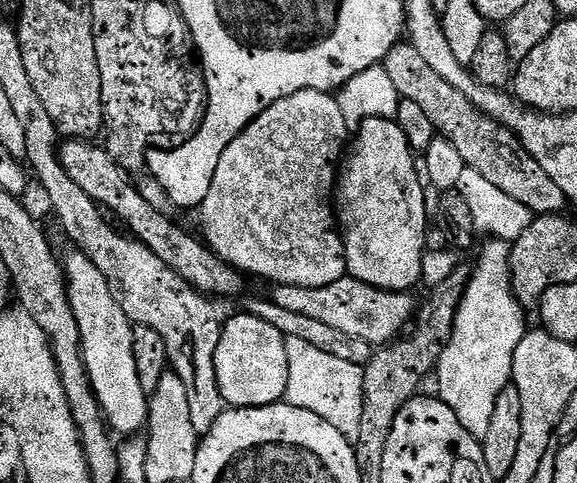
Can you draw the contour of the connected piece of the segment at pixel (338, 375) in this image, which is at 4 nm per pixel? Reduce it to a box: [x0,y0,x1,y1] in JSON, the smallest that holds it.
[285,338,364,439]

